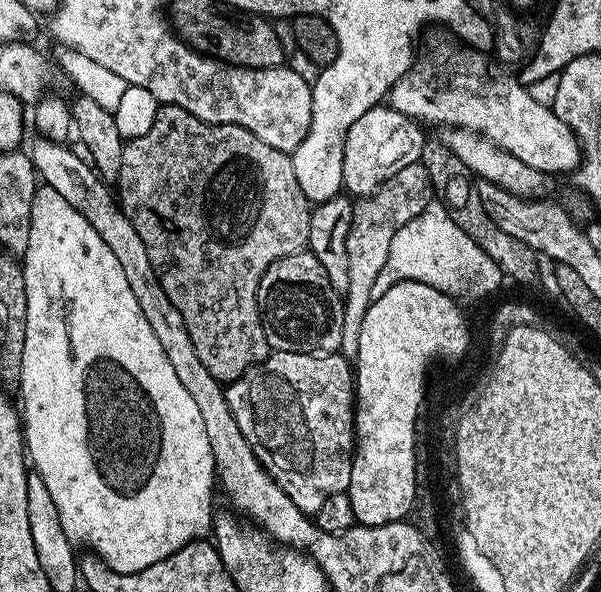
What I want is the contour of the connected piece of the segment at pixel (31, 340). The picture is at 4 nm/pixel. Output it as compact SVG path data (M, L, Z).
M46 186L35 189L33 210L31 211L31 229L29 230L29 246L22 253L21 267L25 278L25 298L27 299L27 321L25 322L25 350L21 358L21 378L17 391L23 395L21 400L21 419L25 433L25 451L29 464L34 471L41 474L45 486L49 486L49 495L57 506L57 514L61 514L61 526L72 544L82 546L88 544L90 551L111 567L114 572L133 574L169 558L177 550L181 550L194 540L202 540L212 531L213 509L211 510L211 491L217 488L217 465L215 456L209 446L209 434L205 434L205 422L201 422L201 410L197 410L197 402L189 395L189 390L181 386L177 379L177 370L165 358L165 350L161 350L161 342L157 342L157 334L153 334L153 326L145 322L145 314L141 314L141 306L133 290L129 290L129 282L121 270L121 262L113 255L113 250L89 226L82 212L73 210L57 190Z

